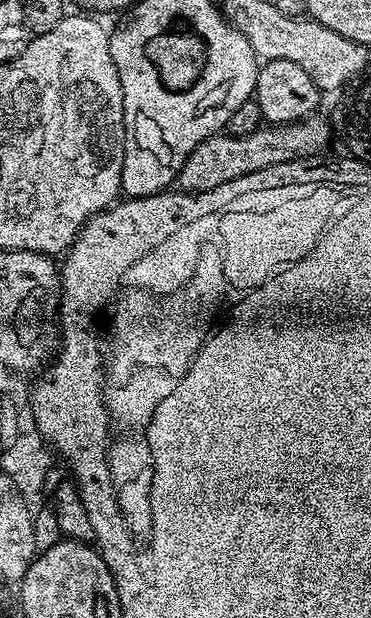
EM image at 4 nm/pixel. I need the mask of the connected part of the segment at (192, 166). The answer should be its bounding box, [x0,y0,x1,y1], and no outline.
[176,114,331,192]

